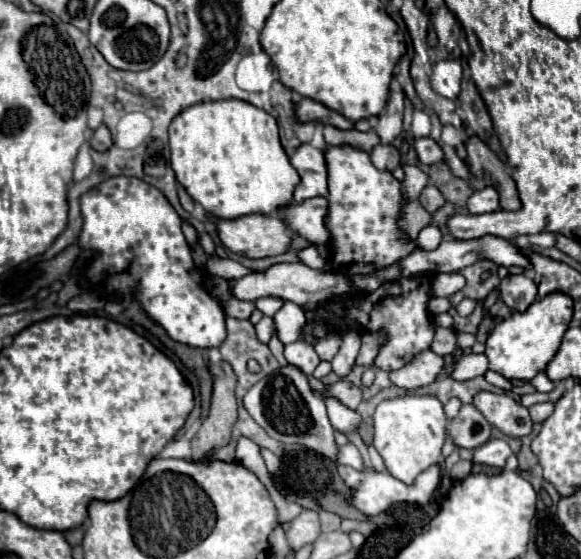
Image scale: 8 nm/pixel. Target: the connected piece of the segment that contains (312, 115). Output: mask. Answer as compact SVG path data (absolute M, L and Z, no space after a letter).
M303 98L295 104L295 118L297 118L297 122L321 122L321 124L331 124L341 130L353 128L353 122L349 122L335 110L329 110L327 106L319 104L311 98Z

